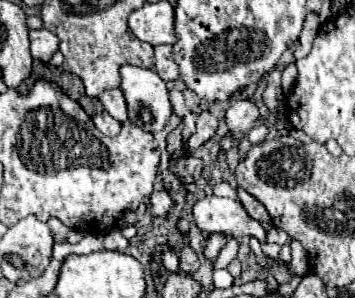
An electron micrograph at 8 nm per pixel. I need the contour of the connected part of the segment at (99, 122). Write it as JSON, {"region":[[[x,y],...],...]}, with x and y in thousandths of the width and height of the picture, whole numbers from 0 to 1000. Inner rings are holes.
{"region":[[[307,379],[262,386],[262,413],[268,413],[268,426],[273,426],[290,453],[307,453],[307,460],[324,460],[324,453],[341,440],[341,413],[324,406]]]}

